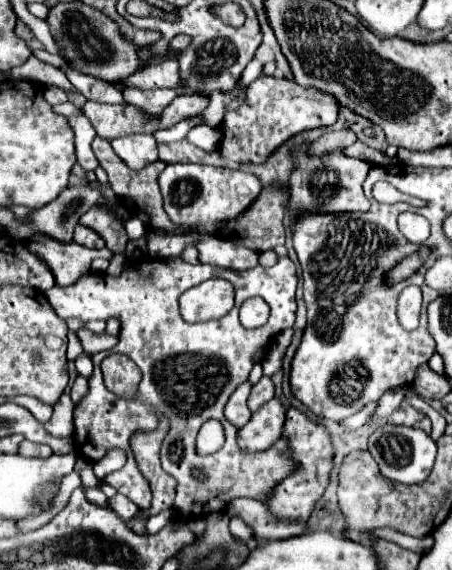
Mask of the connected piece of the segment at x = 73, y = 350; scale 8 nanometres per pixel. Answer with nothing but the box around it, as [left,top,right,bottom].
[67,330,83,360]

